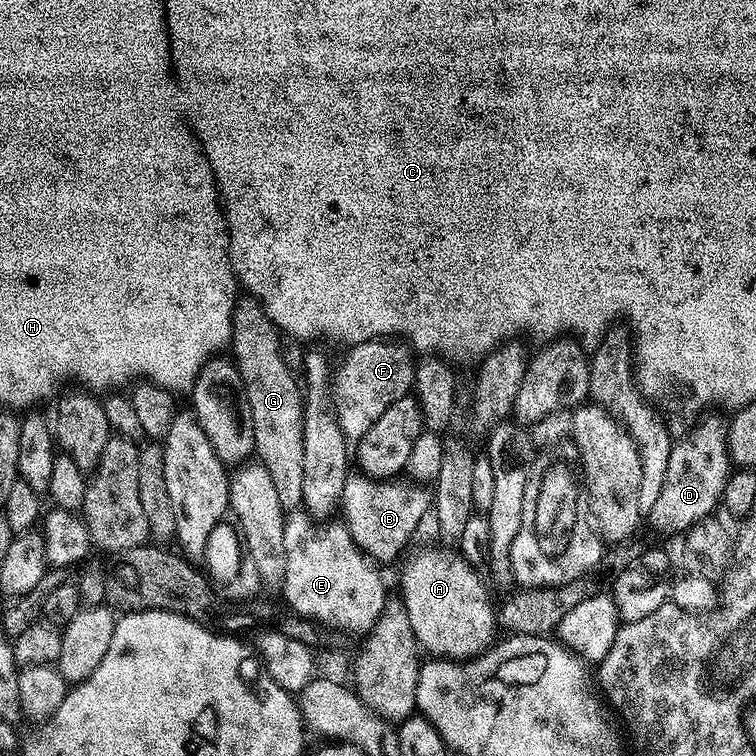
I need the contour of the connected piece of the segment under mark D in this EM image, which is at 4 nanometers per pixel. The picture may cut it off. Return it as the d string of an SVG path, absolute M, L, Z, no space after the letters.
M712 414L701 415L691 425L693 428L681 440L679 437L673 443L670 462L666 465L666 479L662 482L662 494L654 502L654 510L646 514L647 523L649 520L656 532L665 532L668 536L687 533L708 520L721 503L730 475L729 421L720 416L708 415Z

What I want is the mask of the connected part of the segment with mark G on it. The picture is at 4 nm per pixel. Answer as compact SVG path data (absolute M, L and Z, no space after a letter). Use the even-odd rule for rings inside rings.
M247 294L237 299L232 311L230 356L234 361L250 402L250 418L254 418L254 456L270 470L278 502L286 510L303 505L302 498L302 434L304 433L304 398L302 384L284 361L280 349L282 333L266 314L264 305Z

